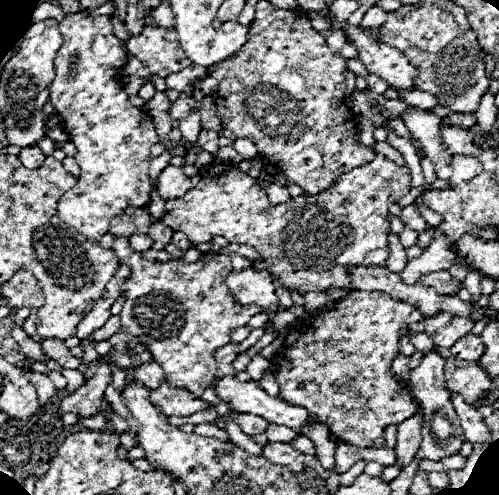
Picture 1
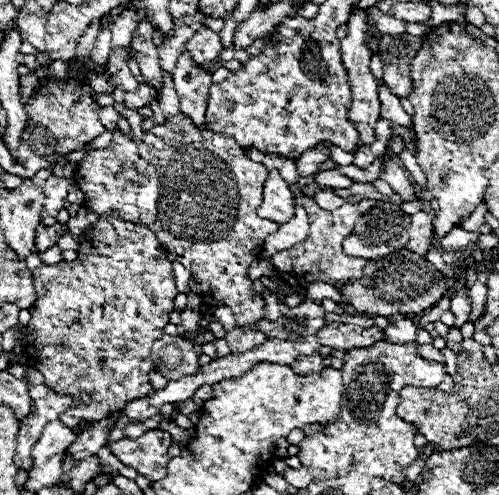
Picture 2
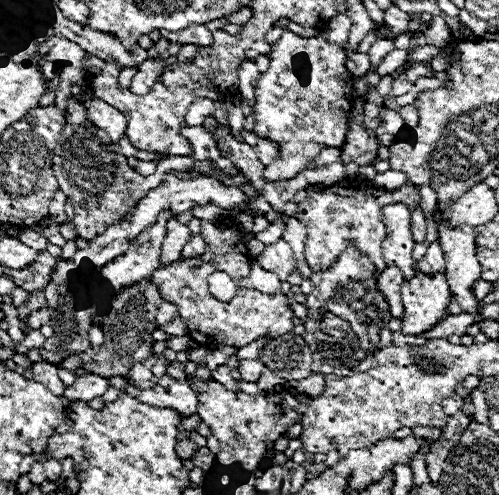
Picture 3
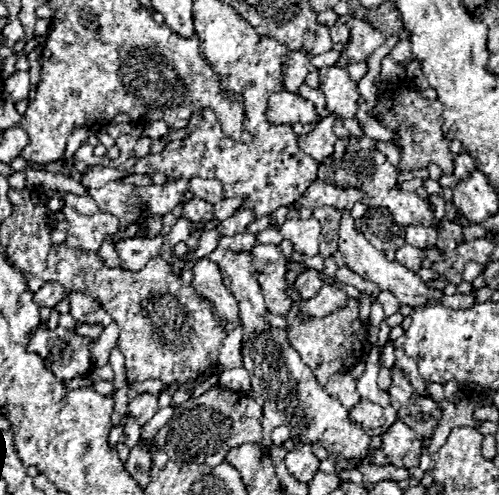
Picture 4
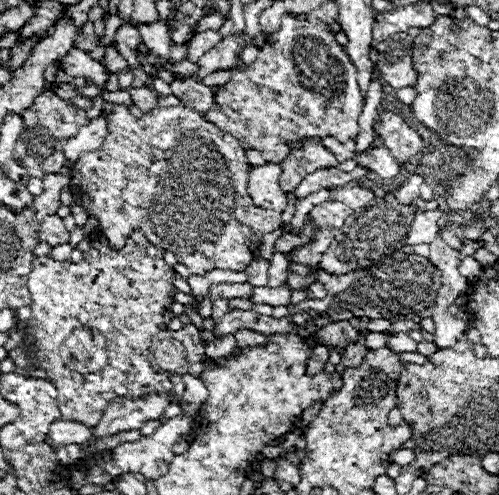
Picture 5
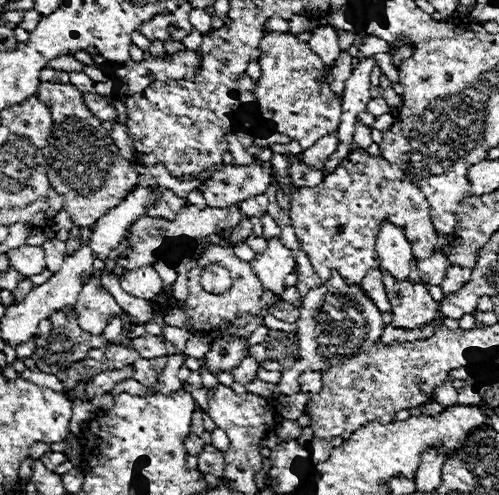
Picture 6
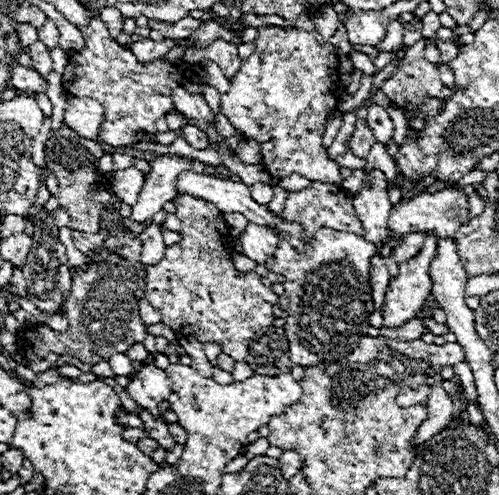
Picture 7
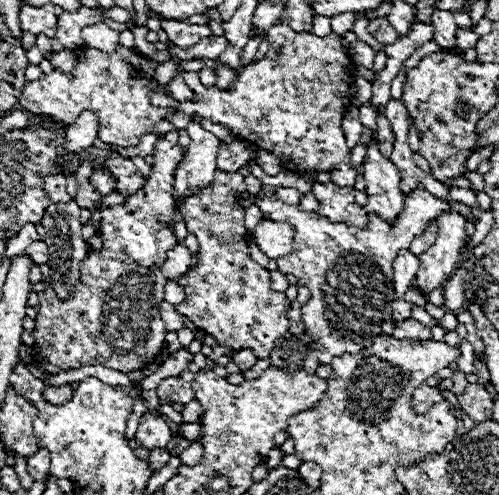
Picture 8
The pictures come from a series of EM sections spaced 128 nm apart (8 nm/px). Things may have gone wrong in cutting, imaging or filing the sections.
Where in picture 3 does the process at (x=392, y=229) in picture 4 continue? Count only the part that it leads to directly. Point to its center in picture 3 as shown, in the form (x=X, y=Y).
(x=289, y=356)

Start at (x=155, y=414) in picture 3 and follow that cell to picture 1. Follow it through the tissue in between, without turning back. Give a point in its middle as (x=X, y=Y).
(x=194, y=8)

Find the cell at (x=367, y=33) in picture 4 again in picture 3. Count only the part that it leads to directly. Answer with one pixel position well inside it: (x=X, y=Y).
(x=405, y=389)

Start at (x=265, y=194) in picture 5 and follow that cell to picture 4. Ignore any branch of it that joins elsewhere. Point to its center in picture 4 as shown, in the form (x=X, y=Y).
(x=304, y=232)

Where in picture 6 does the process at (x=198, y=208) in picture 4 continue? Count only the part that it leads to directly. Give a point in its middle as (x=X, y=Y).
(x=314, y=158)

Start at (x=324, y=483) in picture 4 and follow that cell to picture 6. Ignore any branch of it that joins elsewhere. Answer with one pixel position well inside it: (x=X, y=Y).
(x=8, y=280)

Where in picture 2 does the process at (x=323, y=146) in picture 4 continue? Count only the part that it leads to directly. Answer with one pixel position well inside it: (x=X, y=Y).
(x=422, y=231)

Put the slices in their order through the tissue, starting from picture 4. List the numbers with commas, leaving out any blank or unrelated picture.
4, 6, 3, 7, 8, 1, 2, 5

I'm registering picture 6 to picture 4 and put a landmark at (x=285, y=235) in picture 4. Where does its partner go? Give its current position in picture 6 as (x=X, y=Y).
(x=274, y=258)

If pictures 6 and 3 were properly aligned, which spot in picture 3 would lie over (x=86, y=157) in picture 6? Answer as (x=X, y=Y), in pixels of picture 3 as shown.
(x=98, y=161)

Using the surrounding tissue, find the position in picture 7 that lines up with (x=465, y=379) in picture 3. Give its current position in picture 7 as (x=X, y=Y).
(x=443, y=379)

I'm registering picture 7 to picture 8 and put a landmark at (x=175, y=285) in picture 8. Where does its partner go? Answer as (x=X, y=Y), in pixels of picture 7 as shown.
(x=155, y=278)

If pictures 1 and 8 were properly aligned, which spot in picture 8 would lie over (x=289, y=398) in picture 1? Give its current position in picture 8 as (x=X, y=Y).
(x=347, y=126)

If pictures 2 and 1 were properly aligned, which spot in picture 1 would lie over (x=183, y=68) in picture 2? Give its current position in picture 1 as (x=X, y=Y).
(x=433, y=301)

